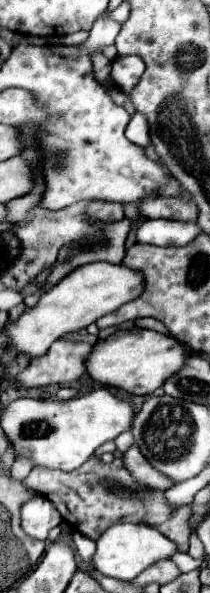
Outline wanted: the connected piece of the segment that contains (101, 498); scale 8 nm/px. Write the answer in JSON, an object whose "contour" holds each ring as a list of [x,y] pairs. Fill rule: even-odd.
{"contour":[[[90,456],[90,458],[88,458],[78,470],[74,470],[74,472],[60,472],[60,470],[32,470],[32,472],[26,476],[24,486],[26,486],[26,490],[36,492],[36,494],[42,494],[42,496],[48,496],[50,492],[52,492],[54,496],[60,496],[60,494],[64,492],[66,498],[64,498],[62,502],[58,502],[58,504],[62,504],[60,510],[66,510],[64,522],[66,522],[72,530],[78,530],[78,532],[82,532],[84,536],[92,538],[92,540],[96,540],[98,534],[102,534],[108,526],[112,526],[112,524],[116,524],[116,522],[142,522],[142,524],[148,524],[148,526],[152,526],[152,528],[158,528],[168,540],[172,540],[172,542],[180,548],[180,552],[188,552],[192,504],[188,504],[188,506],[180,506],[180,508],[170,506],[170,504],[166,502],[162,490],[150,490],[146,484],[138,482],[138,480],[136,480],[136,478],[124,468],[122,460],[116,460],[116,458],[114,458],[110,464],[104,464],[100,458]],[[108,486],[110,486],[110,488],[122,488],[122,490],[128,490],[128,496],[120,496],[120,492],[112,492],[112,490],[108,490]]]}

